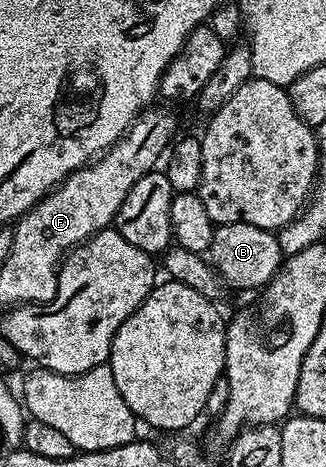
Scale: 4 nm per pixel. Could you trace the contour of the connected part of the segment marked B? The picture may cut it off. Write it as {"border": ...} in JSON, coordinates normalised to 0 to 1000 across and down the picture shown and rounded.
{"border":[[[681,478],[656,484],[635,555],[675,591],[681,608],[730,615],[739,623],[785,625],[810,619],[844,593],[868,561],[868,540],[859,510],[834,495],[755,478]]]}

